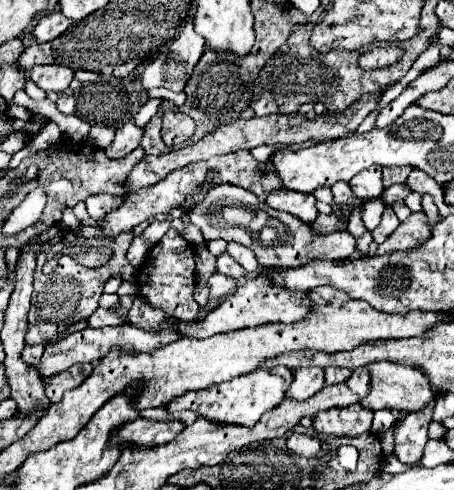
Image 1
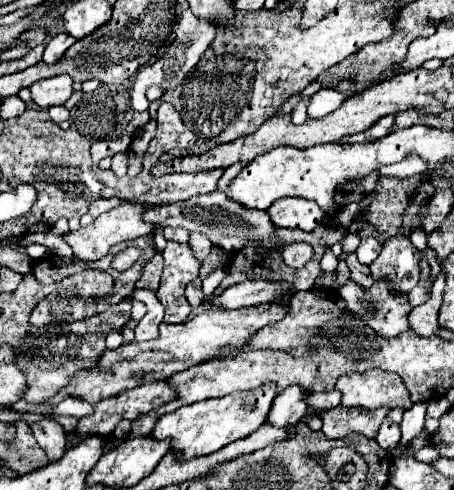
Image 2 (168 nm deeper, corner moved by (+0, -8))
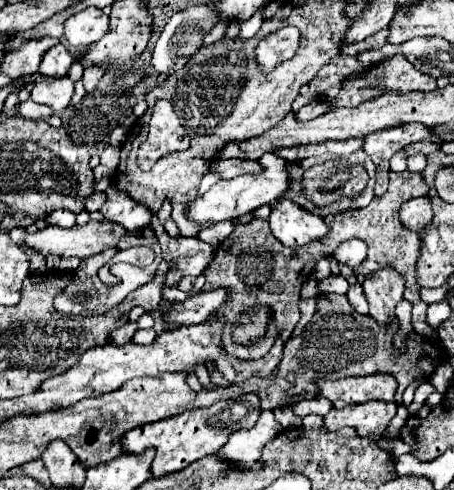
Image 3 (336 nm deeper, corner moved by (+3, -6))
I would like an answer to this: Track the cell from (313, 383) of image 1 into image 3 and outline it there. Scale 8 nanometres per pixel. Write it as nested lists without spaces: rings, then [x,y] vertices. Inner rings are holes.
[[[263,410],[261,418],[257,420],[257,424],[249,430],[241,430],[231,434],[231,438],[227,440],[227,444],[219,450],[221,458],[235,462],[239,468],[249,468],[253,462],[259,460],[261,456],[261,448],[283,430],[283,426],[273,418],[271,410]]]

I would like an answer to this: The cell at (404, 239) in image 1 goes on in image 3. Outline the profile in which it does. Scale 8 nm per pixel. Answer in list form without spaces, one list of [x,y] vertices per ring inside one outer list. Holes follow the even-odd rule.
[[[389,266],[365,278],[363,290],[369,302],[369,314],[377,322],[387,324],[395,316],[395,306],[399,300],[403,300],[403,286],[405,278]]]

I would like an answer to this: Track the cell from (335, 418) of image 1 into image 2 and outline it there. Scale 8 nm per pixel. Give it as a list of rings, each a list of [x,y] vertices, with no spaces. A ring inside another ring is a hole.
[[[338,406],[338,408],[332,408],[322,414],[322,420],[324,420],[322,432],[326,434],[326,438],[334,438],[334,440],[342,438],[350,432],[360,432],[366,438],[376,438],[378,428],[388,412],[390,412],[390,408],[386,408],[386,406],[376,408],[376,410]]]

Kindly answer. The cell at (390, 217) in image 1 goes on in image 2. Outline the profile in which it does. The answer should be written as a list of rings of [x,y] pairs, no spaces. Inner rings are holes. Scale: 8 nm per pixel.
[[[362,236],[360,246],[356,248],[358,262],[362,262],[362,264],[366,264],[366,266],[370,266],[370,264],[378,258],[380,250],[382,250],[382,246],[378,244],[378,240],[374,240],[374,236]]]

